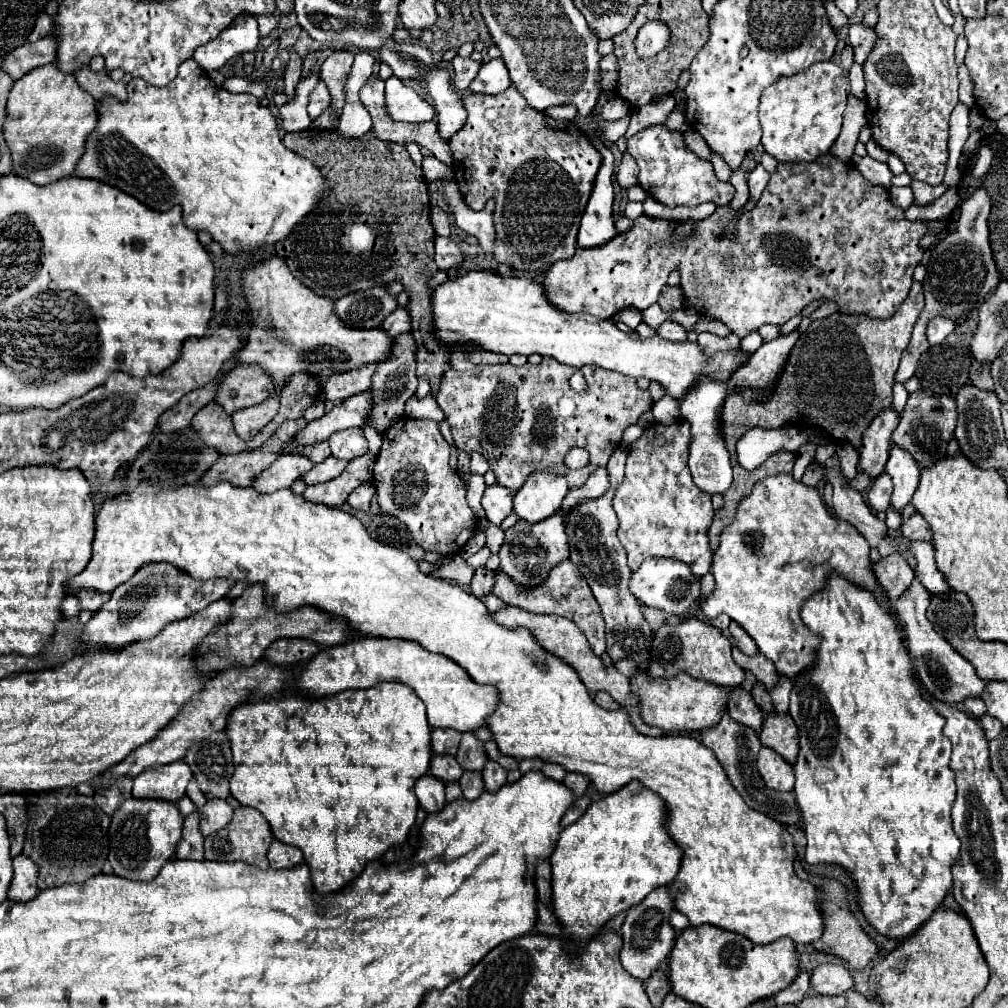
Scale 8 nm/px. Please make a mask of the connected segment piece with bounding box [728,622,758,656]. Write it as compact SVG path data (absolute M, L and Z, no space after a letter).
M730 622L730 634L732 634L732 640L736 644L736 648L746 654L746 656L756 656L758 654L758 648L756 648L756 642L750 640L750 636L744 632L744 628L738 624L738 622Z

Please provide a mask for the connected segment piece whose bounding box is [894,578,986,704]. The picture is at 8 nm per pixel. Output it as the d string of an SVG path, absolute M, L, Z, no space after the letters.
M916 578L910 584L910 588L894 602L898 620L904 626L904 634L908 640L908 650L912 654L912 658L916 658L918 664L918 674L920 674L920 682L924 684L924 688L928 690L928 694L940 702L946 704L954 704L960 702L968 696L980 696L980 692L984 690L986 682L982 682L982 678L978 678L978 674L974 674L974 668L970 666L970 662L966 662L966 658L962 658L930 624L930 620L926 618L926 608L930 602L930 594Z

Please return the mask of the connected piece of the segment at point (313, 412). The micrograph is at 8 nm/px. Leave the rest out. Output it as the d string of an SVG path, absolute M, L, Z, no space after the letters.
M317 400L306 412L304 418L307 422L322 418L325 414L325 404L321 400Z

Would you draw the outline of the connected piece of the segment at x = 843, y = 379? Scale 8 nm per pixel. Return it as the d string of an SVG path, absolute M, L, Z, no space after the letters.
M914 282L912 288L910 288L908 298L904 300L904 304L888 320L870 318L870 316L864 316L864 314L840 314L840 312L834 312L832 316L822 318L822 320L814 320L808 326L808 330L794 344L776 386L772 388L772 392L764 400L748 404L748 400L740 392L734 392L726 398L724 408L722 408L722 434L726 438L726 448L732 456L730 460L732 460L732 468L734 468L734 480L732 480L732 486L722 494L724 504L714 514L714 520L712 520L712 526L710 526L710 548L712 550L716 550L716 546L718 546L718 534L724 530L724 526L728 526L730 518L734 518L734 510L736 510L738 502L744 498L744 494L750 494L750 490L752 490L754 482L758 482L758 478L766 478L770 474L792 472L793 470L795 454L784 449L772 454L756 470L742 468L736 460L736 442L746 434L746 430L750 430L754 426L760 426L760 428L780 428L784 424L798 426L798 422L806 422L808 426L816 428L816 414L822 414L824 420L826 420L826 432L834 440L848 440L852 446L860 448L862 434L868 428L868 424L874 420L874 416L880 410L884 410L892 404L892 386L894 386L894 374L898 370L900 354L904 352L904 348L910 342L914 322L918 320L922 308L924 308L924 290L922 290L920 282Z

